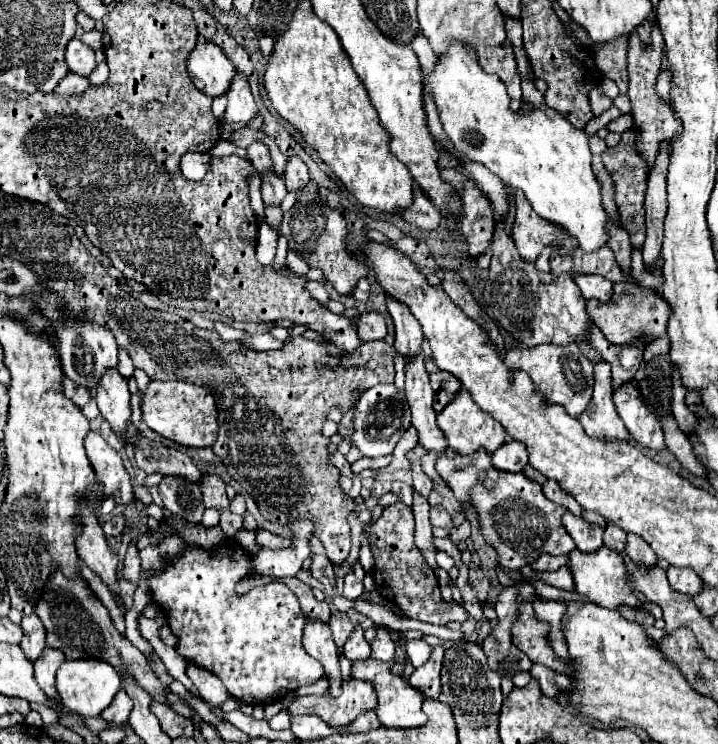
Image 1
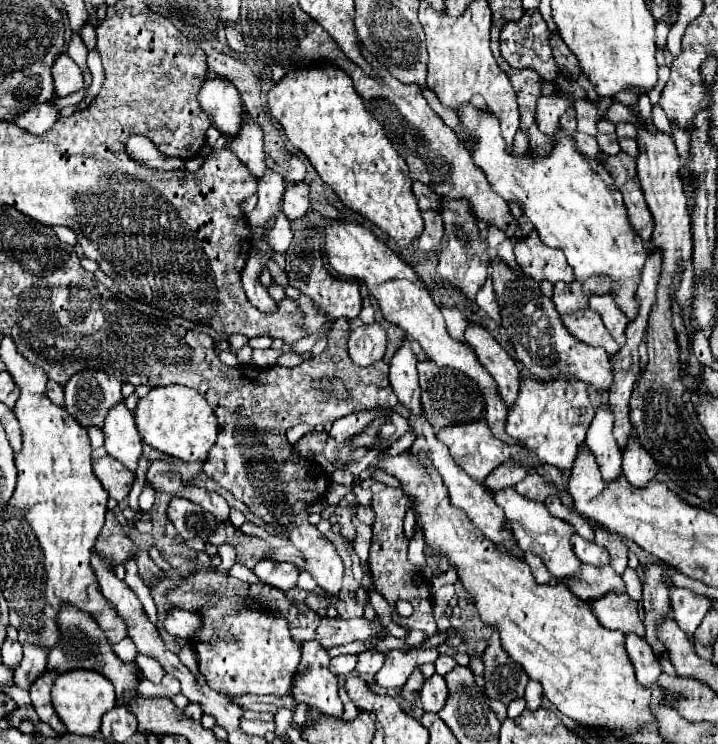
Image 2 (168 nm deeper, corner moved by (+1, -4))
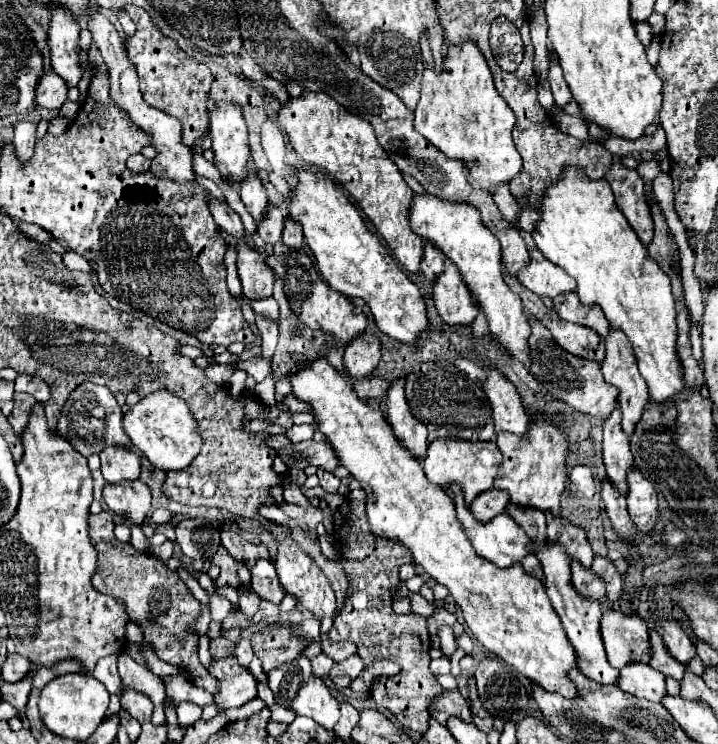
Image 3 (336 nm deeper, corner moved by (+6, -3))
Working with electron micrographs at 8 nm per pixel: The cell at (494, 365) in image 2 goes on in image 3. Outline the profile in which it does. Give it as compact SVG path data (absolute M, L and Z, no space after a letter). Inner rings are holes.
M488 370L488 380L484 390L492 404L492 418L496 432L512 432L516 436L526 436L528 416L522 408L522 400L512 382L508 382L498 370Z

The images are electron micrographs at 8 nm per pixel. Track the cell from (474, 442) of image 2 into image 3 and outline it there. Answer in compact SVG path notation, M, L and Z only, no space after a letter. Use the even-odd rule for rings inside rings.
M436 440L430 444L426 460L424 460L424 472L426 478L444 488L452 496L452 486L460 486L464 494L466 506L472 504L476 496L490 490L490 480L494 480L494 472L498 470L498 464L502 454L498 452L498 446L492 442L466 442L466 440Z

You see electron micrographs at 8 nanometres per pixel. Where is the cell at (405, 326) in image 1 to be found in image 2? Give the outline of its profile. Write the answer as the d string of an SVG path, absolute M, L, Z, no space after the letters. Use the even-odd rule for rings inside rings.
M405 339L397 353L391 359L391 371L389 371L391 387L397 393L399 401L415 415L421 415L421 389L417 381L417 355L411 349L411 341Z

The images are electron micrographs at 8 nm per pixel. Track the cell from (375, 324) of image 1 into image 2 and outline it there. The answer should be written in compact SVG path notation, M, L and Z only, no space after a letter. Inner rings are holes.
M379 323L361 325L355 331L351 331L349 337L349 357L355 365L371 365L377 359L383 359L387 345L385 329Z

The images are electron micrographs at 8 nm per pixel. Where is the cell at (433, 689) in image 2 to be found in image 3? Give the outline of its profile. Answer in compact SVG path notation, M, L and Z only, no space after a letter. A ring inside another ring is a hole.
M458 690L444 692L442 696L438 696L438 700L434 700L434 704L430 704L430 714L440 724L446 724L446 720L452 716L456 716L464 722L472 722L472 712L470 712L464 696Z

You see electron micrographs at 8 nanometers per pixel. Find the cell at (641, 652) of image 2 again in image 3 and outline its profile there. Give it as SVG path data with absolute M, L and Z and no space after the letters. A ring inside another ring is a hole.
M630 664L630 668L620 670L618 686L636 698L662 702L662 698L666 696L664 680L664 674L646 664Z

